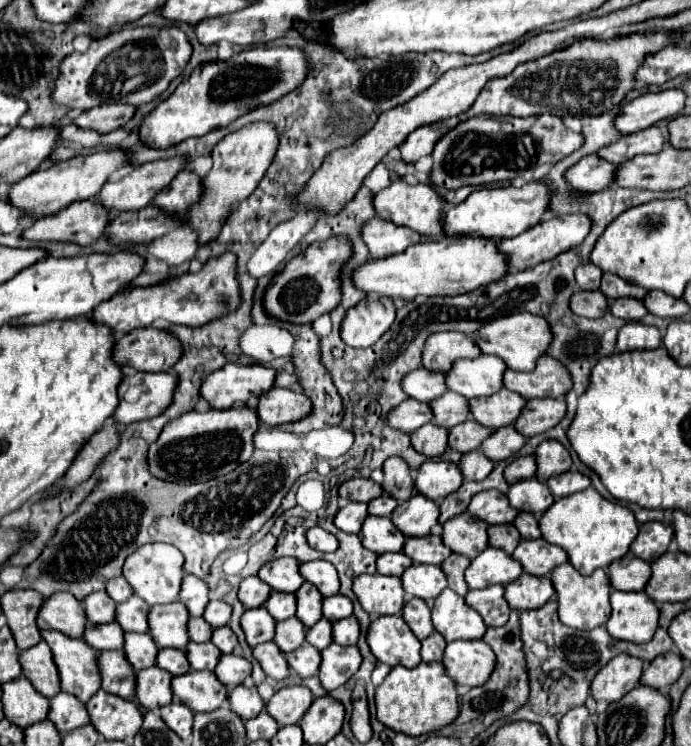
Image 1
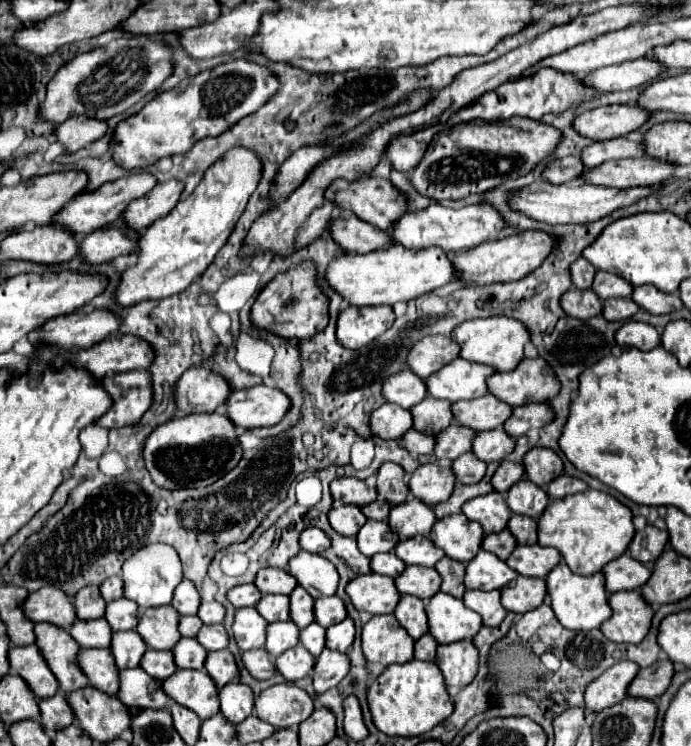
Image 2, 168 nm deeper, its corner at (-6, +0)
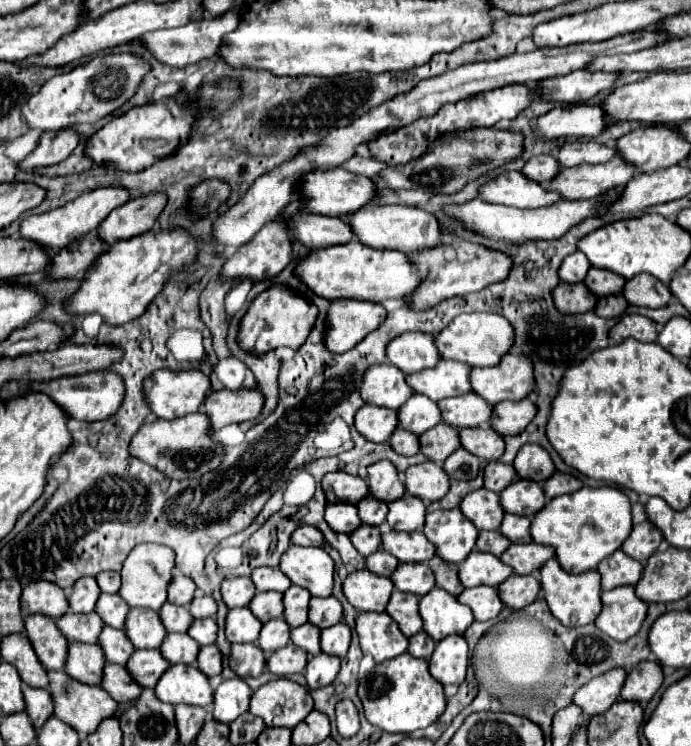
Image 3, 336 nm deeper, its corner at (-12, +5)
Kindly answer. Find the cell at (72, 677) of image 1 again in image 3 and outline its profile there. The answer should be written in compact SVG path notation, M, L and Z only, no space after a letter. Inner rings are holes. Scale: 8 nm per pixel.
M30 614L24 618L24 630L42 666L46 670L64 670L68 640L56 630L56 624L42 614Z

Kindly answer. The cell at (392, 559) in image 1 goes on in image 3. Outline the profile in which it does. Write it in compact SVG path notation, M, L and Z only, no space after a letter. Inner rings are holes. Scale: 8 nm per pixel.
M376 550L366 558L366 568L378 576L390 576L392 570L396 570L396 566L398 566L398 560L384 550Z

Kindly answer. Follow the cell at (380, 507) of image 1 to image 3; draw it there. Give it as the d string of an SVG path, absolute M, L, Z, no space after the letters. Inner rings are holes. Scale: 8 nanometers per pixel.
M362 498L358 504L358 518L362 524L368 524L368 526L380 526L384 520L386 520L386 512L388 512L388 506L386 502L380 502L378 498Z

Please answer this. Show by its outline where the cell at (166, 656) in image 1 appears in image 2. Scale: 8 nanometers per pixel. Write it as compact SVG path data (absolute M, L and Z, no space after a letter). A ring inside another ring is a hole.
M148 649L146 655L142 657L142 663L144 671L156 679L168 679L170 675L176 673L176 663L174 663L174 655L170 651L154 651L154 649Z

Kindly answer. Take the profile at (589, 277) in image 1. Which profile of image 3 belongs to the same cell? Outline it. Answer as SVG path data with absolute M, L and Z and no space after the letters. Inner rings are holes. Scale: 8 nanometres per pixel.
M576 252L576 254L570 254L564 258L564 262L558 268L558 278L560 278L560 282L570 282L570 284L582 282L584 274L588 270L590 270L588 258L584 258L584 254Z

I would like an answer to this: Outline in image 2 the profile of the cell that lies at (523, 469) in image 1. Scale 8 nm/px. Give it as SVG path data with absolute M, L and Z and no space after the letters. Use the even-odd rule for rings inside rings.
M502 461L498 471L492 477L494 489L496 491L508 491L514 483L518 483L524 477L524 467L522 463L514 463L514 461Z

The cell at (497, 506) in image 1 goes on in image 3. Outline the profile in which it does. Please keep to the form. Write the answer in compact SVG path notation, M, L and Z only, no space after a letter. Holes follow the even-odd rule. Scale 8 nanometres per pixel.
M486 488L466 494L460 502L460 510L478 530L498 530L504 518L504 510L498 504L498 494Z

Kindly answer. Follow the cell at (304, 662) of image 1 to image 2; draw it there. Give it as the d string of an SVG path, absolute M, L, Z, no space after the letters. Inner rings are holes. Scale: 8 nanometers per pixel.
M296 645L296 647L288 649L288 651L284 651L276 659L278 673L284 675L292 683L304 679L306 675L310 675L312 669L314 669L314 663L316 663L316 659L302 645Z

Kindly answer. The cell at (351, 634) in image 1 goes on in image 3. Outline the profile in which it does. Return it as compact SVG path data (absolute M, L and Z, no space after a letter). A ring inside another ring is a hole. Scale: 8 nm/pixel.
M338 622L320 632L320 648L328 656L344 658L350 646L350 628L344 622Z

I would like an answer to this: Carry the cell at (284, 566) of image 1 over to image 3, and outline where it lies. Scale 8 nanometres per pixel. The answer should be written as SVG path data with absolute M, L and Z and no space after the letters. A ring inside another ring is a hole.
M256 568L250 576L250 580L254 582L257 592L266 592L275 590L276 592L284 592L290 588L288 578L284 578L284 574L280 574L278 568Z

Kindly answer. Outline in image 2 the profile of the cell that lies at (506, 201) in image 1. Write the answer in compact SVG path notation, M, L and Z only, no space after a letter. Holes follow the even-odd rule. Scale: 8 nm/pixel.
M436 203L436 205L430 205L428 209L416 211L416 213L410 211L402 219L398 219L398 223L394 225L394 231L392 231L392 239L394 239L394 243L400 243L408 249L412 249L412 247L422 249L422 247L436 245L436 247L444 249L448 255L454 255L454 253L478 247L484 241L494 241L506 229L508 229L506 219L490 203L466 205L462 209L450 209L450 207Z

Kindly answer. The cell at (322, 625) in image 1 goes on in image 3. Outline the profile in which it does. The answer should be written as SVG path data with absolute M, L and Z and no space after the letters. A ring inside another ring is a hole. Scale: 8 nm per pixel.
M308 622L290 630L290 642L310 656L320 654L320 630Z

